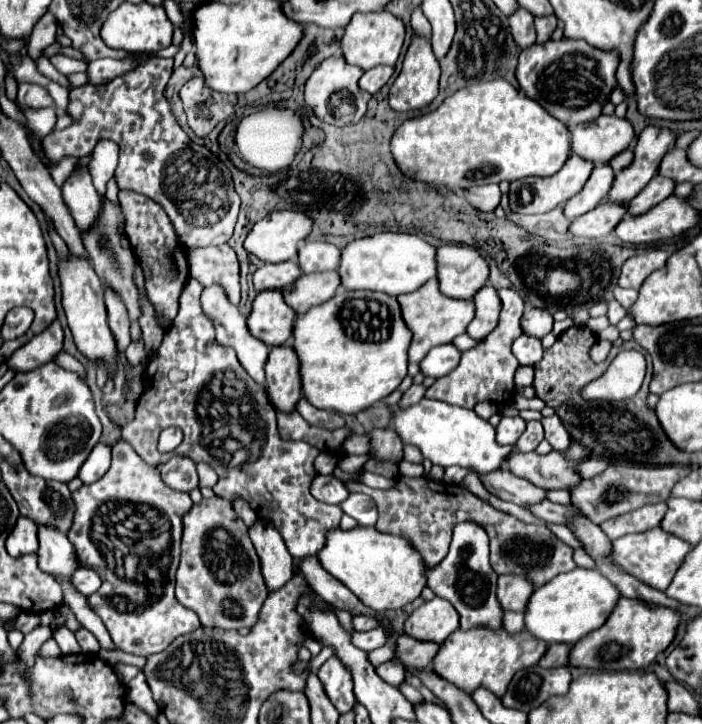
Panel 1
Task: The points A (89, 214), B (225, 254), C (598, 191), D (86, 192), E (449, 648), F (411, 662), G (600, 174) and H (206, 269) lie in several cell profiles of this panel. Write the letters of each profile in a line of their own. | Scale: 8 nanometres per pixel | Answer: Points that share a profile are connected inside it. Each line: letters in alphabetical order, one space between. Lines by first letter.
A D
B H
C G
E
F

